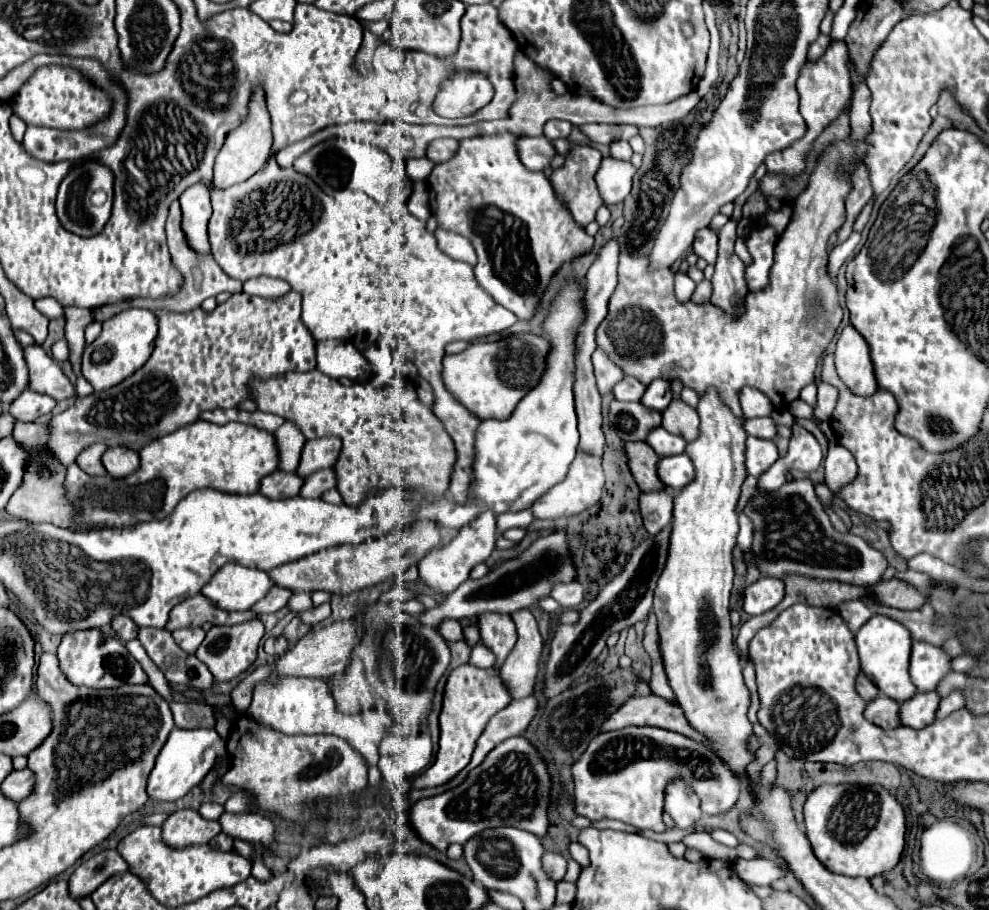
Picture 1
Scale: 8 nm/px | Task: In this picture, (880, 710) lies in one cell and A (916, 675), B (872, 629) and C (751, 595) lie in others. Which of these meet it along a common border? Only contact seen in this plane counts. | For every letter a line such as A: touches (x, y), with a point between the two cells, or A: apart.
A: apart
B: touches (889, 697)
C: apart

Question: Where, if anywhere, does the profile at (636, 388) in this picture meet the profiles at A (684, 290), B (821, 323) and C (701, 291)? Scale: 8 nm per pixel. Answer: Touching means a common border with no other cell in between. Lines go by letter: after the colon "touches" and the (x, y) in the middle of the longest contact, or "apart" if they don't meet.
A: apart
B: touches (637, 379)
C: apart

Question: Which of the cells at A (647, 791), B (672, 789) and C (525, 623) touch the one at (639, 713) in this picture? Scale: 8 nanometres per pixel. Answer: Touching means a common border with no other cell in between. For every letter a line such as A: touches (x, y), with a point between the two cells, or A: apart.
A: touches (658, 727)
B: apart
C: apart

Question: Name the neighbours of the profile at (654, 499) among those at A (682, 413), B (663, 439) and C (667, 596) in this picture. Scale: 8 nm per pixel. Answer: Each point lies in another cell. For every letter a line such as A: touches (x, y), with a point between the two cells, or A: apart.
A: apart
B: apart
C: touches (672, 509)

